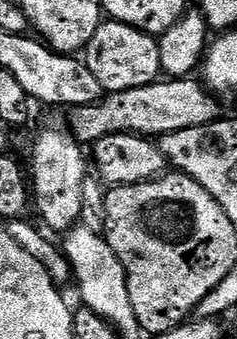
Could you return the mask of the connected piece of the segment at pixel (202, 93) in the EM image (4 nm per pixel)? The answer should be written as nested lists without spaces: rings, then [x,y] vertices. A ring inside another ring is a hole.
[[[163,78],[154,84],[137,86],[133,90],[125,90],[124,92],[113,92],[102,98],[104,100],[96,99],[92,103],[72,108],[66,113],[68,124],[66,127],[72,138],[81,146],[96,144],[97,141],[109,134],[121,134],[122,132],[131,132],[135,136],[158,138],[165,134],[173,134],[177,130],[189,130],[193,126],[212,124],[221,116],[219,104],[215,101],[218,99],[195,78]]]

